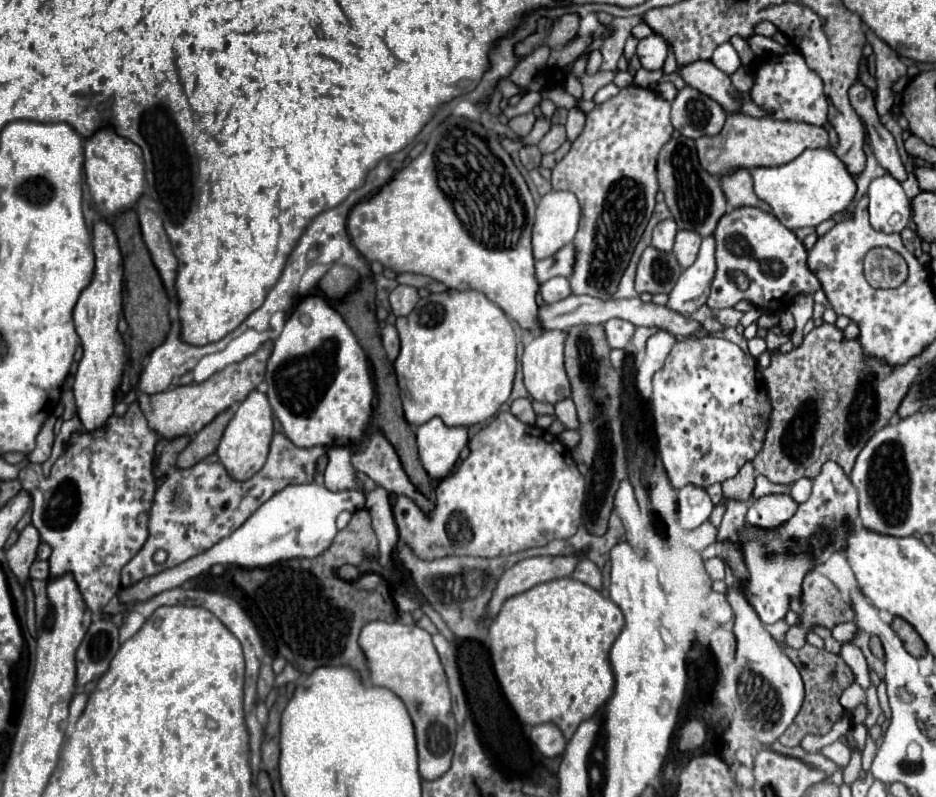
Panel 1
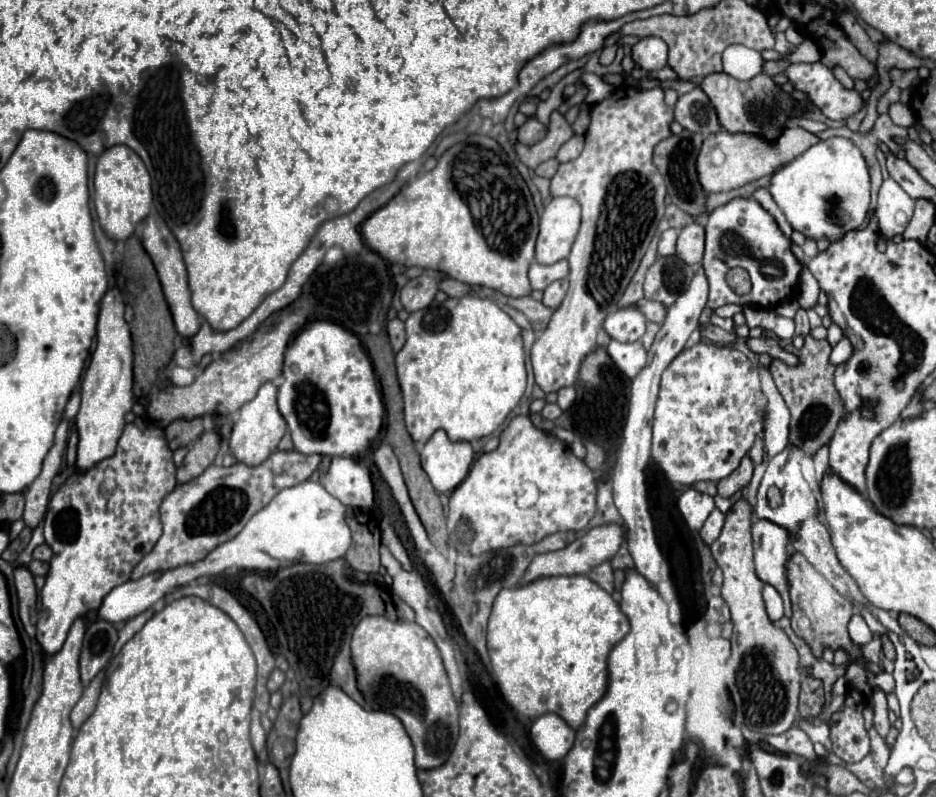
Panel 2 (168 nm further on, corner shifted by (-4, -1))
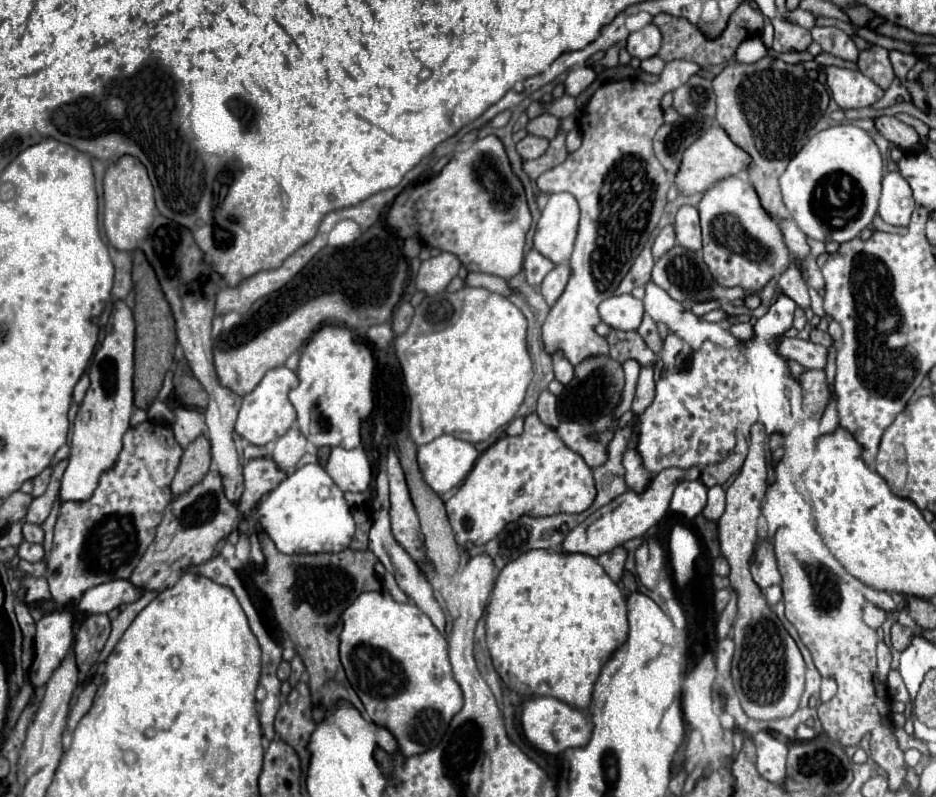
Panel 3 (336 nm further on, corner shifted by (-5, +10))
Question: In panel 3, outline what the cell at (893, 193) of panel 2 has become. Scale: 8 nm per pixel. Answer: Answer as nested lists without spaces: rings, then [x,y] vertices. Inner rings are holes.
[[[895,171],[883,177],[883,193],[879,201],[879,215],[885,223],[895,227],[907,227],[915,201],[909,183]]]

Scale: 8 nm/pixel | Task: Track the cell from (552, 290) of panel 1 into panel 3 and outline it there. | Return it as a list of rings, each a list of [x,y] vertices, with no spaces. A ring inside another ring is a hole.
[[[557,265],[547,273],[547,277],[541,283],[541,295],[545,297],[547,305],[553,305],[561,297],[563,289],[569,281],[569,275],[571,275],[569,265]]]

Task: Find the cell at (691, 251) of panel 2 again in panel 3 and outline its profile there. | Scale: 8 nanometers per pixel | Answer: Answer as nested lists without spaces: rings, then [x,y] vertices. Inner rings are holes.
[[[683,205],[675,217],[677,243],[689,251],[701,251],[701,227],[699,213],[691,205]]]

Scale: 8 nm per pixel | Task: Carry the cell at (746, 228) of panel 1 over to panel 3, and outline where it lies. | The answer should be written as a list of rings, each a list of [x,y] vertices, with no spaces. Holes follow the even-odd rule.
[[[731,175],[721,181],[717,181],[711,189],[707,189],[697,205],[701,229],[703,229],[703,257],[709,265],[711,275],[717,279],[723,287],[743,287],[745,291],[757,291],[757,287],[765,287],[765,283],[773,277],[779,277],[791,263],[789,249],[783,243],[783,233],[779,229],[779,223],[761,207],[759,197],[753,189],[753,185],[739,177]]]

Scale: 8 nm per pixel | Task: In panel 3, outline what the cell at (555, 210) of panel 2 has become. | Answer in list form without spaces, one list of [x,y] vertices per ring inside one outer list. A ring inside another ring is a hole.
[[[555,193],[549,197],[543,213],[541,213],[541,219],[537,223],[537,229],[535,229],[535,235],[533,235],[533,245],[535,249],[545,255],[547,259],[551,259],[555,265],[561,265],[561,263],[567,263],[571,253],[573,253],[573,243],[579,241],[579,226],[577,232],[577,223],[581,221],[581,207],[580,207],[580,220],[579,220],[579,205],[577,201],[573,199],[573,195],[569,193]]]

